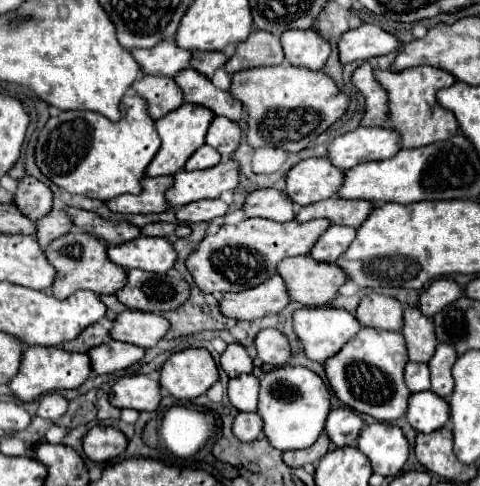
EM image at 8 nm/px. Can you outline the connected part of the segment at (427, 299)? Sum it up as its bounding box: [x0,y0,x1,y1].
[418,279,464,315]

